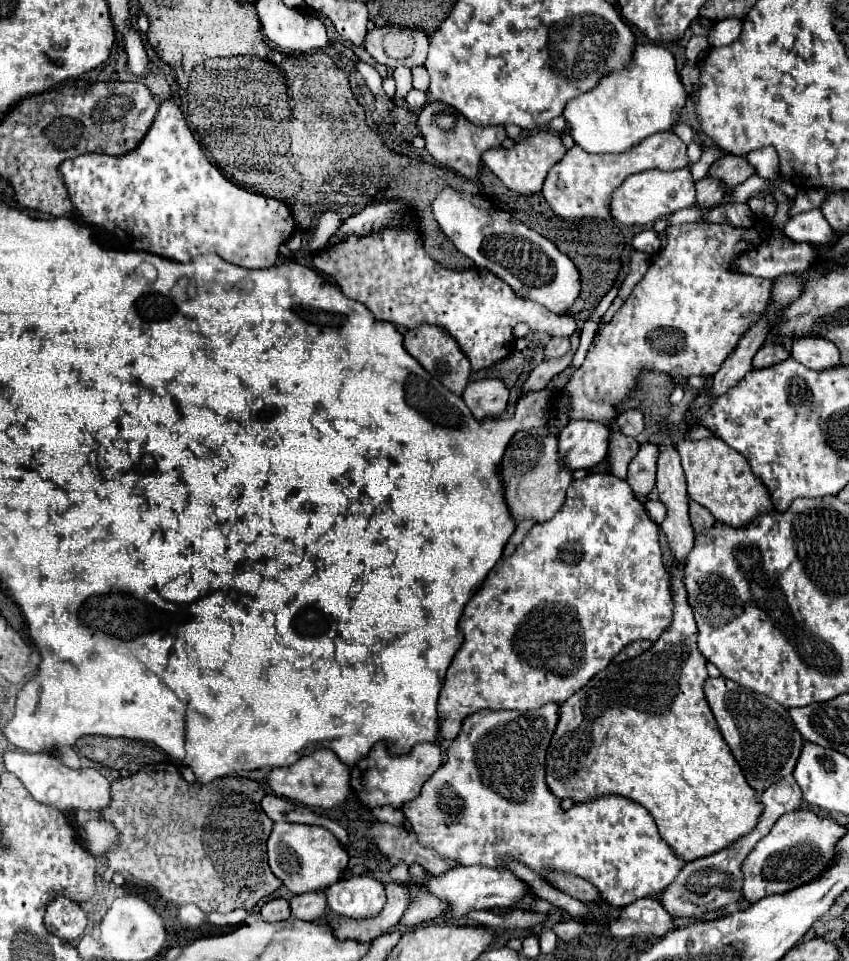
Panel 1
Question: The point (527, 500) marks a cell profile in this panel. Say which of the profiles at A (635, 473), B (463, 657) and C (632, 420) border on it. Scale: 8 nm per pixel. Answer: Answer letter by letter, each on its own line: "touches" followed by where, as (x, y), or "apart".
A: apart
B: touches (560, 508)
C: apart

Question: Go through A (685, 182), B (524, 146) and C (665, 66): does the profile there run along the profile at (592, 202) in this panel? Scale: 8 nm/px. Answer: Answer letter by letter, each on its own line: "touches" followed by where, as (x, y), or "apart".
A: touches (637, 173)
B: touches (550, 168)
C: touches (621, 151)

